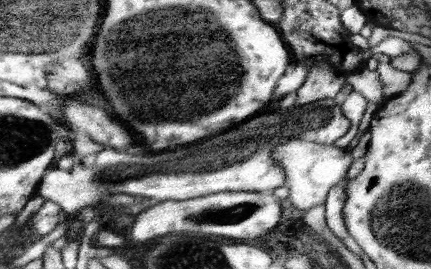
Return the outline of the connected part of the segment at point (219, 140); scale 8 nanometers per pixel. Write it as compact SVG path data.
M321 98L302 106L293 105L286 111L276 110L272 114L257 113L239 124L224 131L224 134L156 156L132 156L124 150L103 149L97 152L91 165L78 162L68 170L58 167L46 169L36 194L59 204L63 212L77 215L84 207L103 207L103 198L111 192L130 194L136 198L148 197L159 202L186 200L230 190L273 190L283 186L285 179L283 168L275 164L271 157L276 145L294 138L323 145L333 144L351 127L350 121L342 114L341 104L333 98Z

